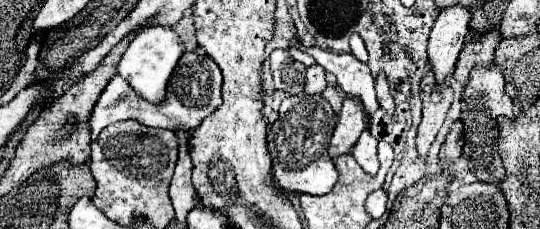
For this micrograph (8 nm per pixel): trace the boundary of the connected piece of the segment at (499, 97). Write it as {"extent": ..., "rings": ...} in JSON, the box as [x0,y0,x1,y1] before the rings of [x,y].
{"extent":[462,64,516,186],"rings":[[[490,64],[488,68],[474,68],[470,72],[468,84],[464,86],[462,94],[462,124],[464,124],[464,158],[468,160],[470,172],[474,172],[476,180],[480,182],[492,182],[496,186],[502,184],[504,168],[502,160],[496,150],[496,138],[498,138],[498,126],[496,118],[516,118],[516,108],[512,98],[504,90],[504,76],[502,70],[496,64]]]}

